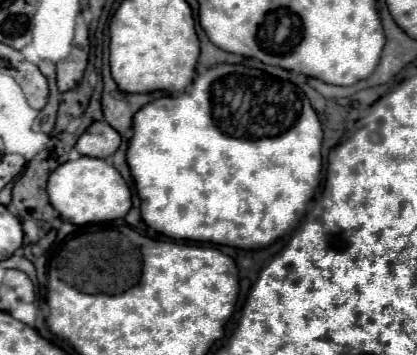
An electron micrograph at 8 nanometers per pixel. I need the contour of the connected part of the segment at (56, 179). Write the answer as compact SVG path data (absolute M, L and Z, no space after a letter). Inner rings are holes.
M81 156L75 162L61 164L51 176L47 184L51 206L59 212L65 222L71 224L89 224L89 222L105 222L125 218L131 208L131 192L125 184L123 176L115 170L109 160Z

